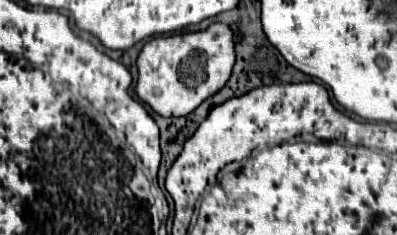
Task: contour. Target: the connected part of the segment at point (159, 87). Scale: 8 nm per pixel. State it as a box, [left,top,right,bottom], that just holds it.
[136,23,234,117]

